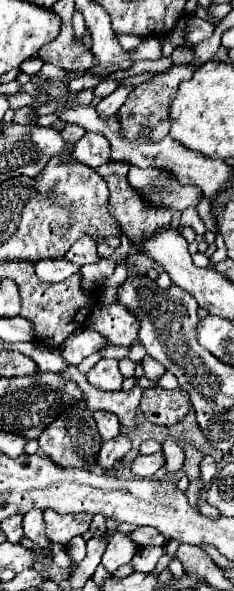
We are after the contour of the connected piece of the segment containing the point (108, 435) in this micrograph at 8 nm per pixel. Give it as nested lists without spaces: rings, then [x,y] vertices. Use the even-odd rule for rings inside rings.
[[[97,410],[97,412],[93,412],[93,418],[97,422],[97,428],[99,428],[99,434],[103,440],[111,440],[121,434],[121,426],[119,426],[119,420],[115,414]]]

